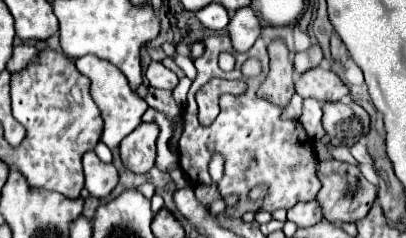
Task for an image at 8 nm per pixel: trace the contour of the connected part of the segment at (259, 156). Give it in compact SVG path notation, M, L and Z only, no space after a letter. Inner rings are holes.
M214 34L204 40L206 52L204 56L194 60L194 66L198 70L196 80L190 86L188 92L188 102L184 108L184 134L178 142L178 156L180 156L180 168L188 176L196 174L198 184L210 186L210 174L208 174L208 164L214 154L224 156L224 176L220 182L216 182L218 190L222 196L228 194L238 194L240 202L236 206L228 206L228 216L242 218L244 212L252 210L266 210L274 212L276 208L292 208L298 202L308 202L314 200L318 190L320 190L320 180L316 176L316 166L318 160L314 156L312 140L308 140L306 130L298 120L282 120L282 108L272 106L268 100L258 98L256 90L264 82L264 72L268 70L268 52L266 52L266 42L262 38L256 40L256 44L248 50L248 54L240 54L232 48L230 36L228 34ZM220 52L230 52L232 56L236 54L236 66L232 72L222 72L218 66L218 54ZM246 58L258 58L262 62L262 74L256 78L246 78L240 72L240 66ZM210 78L228 78L228 80L242 80L246 82L246 92L240 96L222 96L220 100L220 114L212 122L212 126L202 126L198 122L198 106L194 100L194 94L198 88L202 88ZM256 186L266 186L266 196L262 200L250 200L250 190Z

